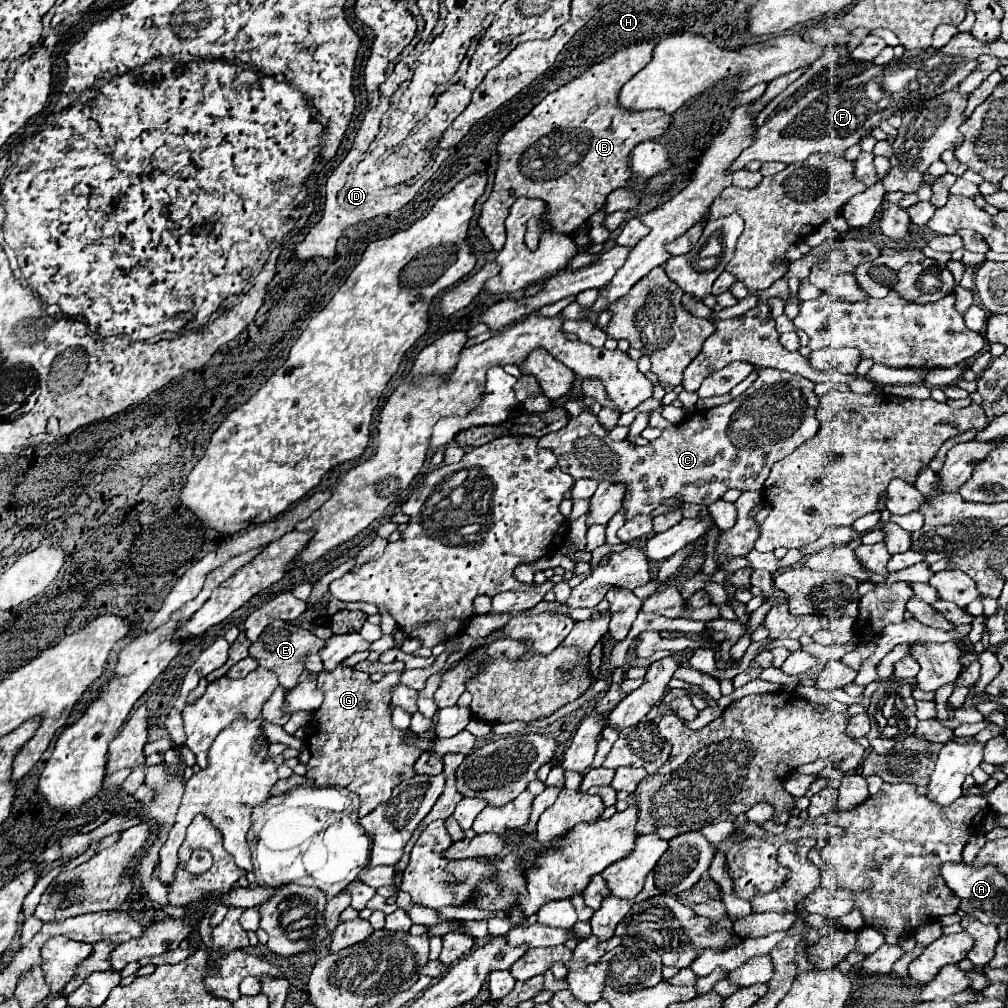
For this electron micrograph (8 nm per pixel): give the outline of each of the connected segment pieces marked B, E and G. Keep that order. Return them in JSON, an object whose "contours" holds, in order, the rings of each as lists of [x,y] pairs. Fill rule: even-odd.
{"contours":[[[[638,43],[638,45],[630,45],[630,47],[614,53],[612,57],[604,59],[602,63],[596,63],[594,67],[584,71],[574,81],[570,81],[570,83],[562,85],[558,91],[546,95],[526,117],[522,117],[516,125],[512,125],[502,135],[502,139],[498,143],[498,151],[496,151],[498,167],[494,173],[492,195],[482,205],[482,211],[478,217],[478,227],[482,229],[484,237],[496,251],[500,251],[506,241],[504,219],[508,215],[508,209],[522,195],[524,197],[540,197],[548,205],[542,221],[530,219],[528,222],[525,243],[531,251],[535,251],[542,234],[542,223],[546,223],[548,228],[553,231],[572,235],[592,213],[602,209],[608,193],[612,193],[618,187],[626,187],[626,183],[630,179],[630,167],[628,167],[630,151],[640,141],[660,137],[670,123],[670,115],[666,115],[664,111],[628,111],[628,109],[618,107],[618,99],[616,99],[622,85],[634,73],[638,73],[642,67],[646,67],[650,63],[652,49],[654,49],[654,43]],[[520,167],[526,167],[526,177],[522,175]]],[[[288,623],[288,625],[276,627],[272,633],[270,633],[270,629],[266,629],[262,633],[262,637],[250,645],[250,657],[256,659],[260,667],[266,667],[270,671],[278,671],[276,677],[278,677],[280,685],[286,687],[286,689],[292,689],[296,679],[298,679],[298,675],[302,673],[302,669],[306,665],[308,655],[316,653],[322,647],[322,643],[324,641],[318,639],[308,629],[302,629],[302,627],[296,627],[294,623]]],[[[342,663],[334,671],[322,669],[318,673],[318,689],[324,693],[322,705],[314,711],[312,721],[306,727],[306,745],[310,751],[310,761],[306,769],[306,777],[312,779],[316,785],[336,785],[346,787],[348,791],[356,793],[360,797],[360,817],[368,815],[378,803],[384,803],[390,799],[392,789],[402,783],[404,779],[410,779],[414,773],[414,761],[420,757],[420,749],[410,747],[406,743],[408,731],[398,731],[392,727],[390,721],[390,689],[398,685],[400,673],[384,675],[382,681],[372,683],[370,675],[364,671],[358,671],[354,667],[344,667]]]]}

